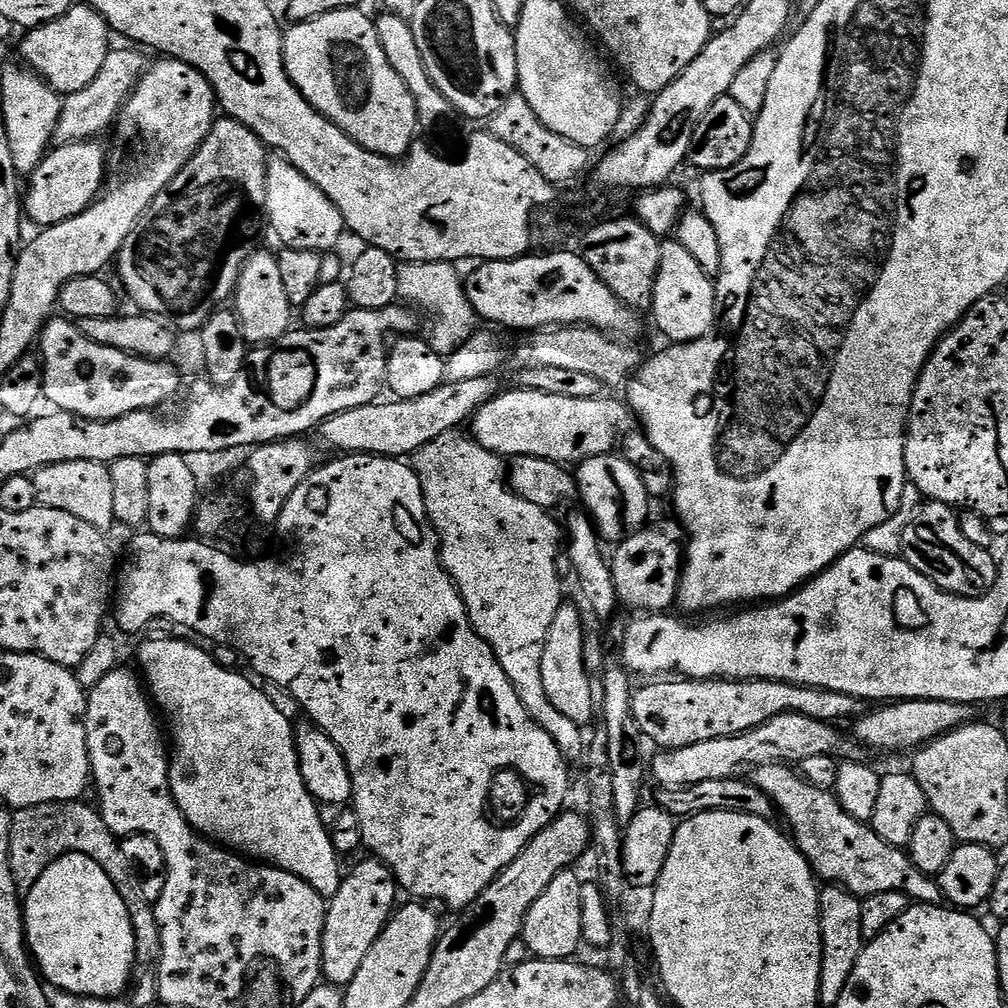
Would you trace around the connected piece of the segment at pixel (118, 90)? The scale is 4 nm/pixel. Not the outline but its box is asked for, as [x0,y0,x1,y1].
[52,46,146,145]

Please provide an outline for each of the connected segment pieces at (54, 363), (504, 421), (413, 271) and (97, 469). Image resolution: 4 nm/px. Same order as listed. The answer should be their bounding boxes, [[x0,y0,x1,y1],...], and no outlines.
[[38,319,181,420],[470,388,630,466],[398,262,478,356],[33,462,116,532]]

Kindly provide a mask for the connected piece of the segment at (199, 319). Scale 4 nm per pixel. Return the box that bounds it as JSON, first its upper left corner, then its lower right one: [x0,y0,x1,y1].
[120,118,269,334]

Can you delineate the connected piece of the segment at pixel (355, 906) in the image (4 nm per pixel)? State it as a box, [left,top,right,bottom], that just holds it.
[323,858,397,986]

